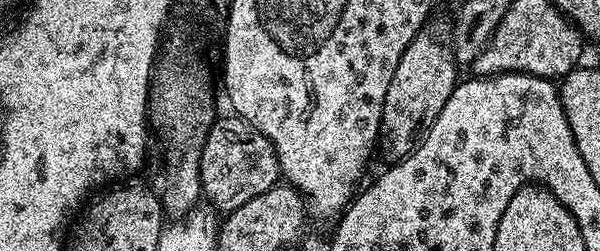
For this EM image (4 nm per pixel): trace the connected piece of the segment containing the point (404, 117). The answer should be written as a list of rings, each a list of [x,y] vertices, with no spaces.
[[[428,30],[418,32],[417,37],[411,42],[411,46],[407,46],[407,50],[403,50],[403,58],[399,58],[399,66],[395,66],[395,74],[391,77],[391,86],[387,86],[387,98],[383,102],[381,111],[379,152],[386,156],[386,161],[404,160],[417,147],[427,125],[435,122],[439,110],[443,110],[443,106],[447,106],[447,98],[451,98],[451,94],[456,90],[459,83],[457,71],[459,71],[459,65],[454,60],[454,53],[451,51],[450,45],[448,43],[445,45],[439,37],[432,36]]]

